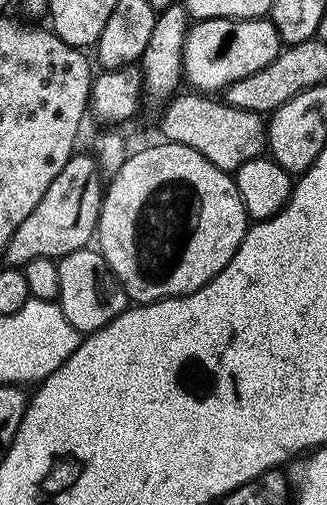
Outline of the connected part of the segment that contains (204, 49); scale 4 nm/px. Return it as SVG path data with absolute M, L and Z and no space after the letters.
M270 17L204 18L187 31L183 48L182 77L192 91L208 96L218 95L245 76L253 76L279 55L279 33Z

